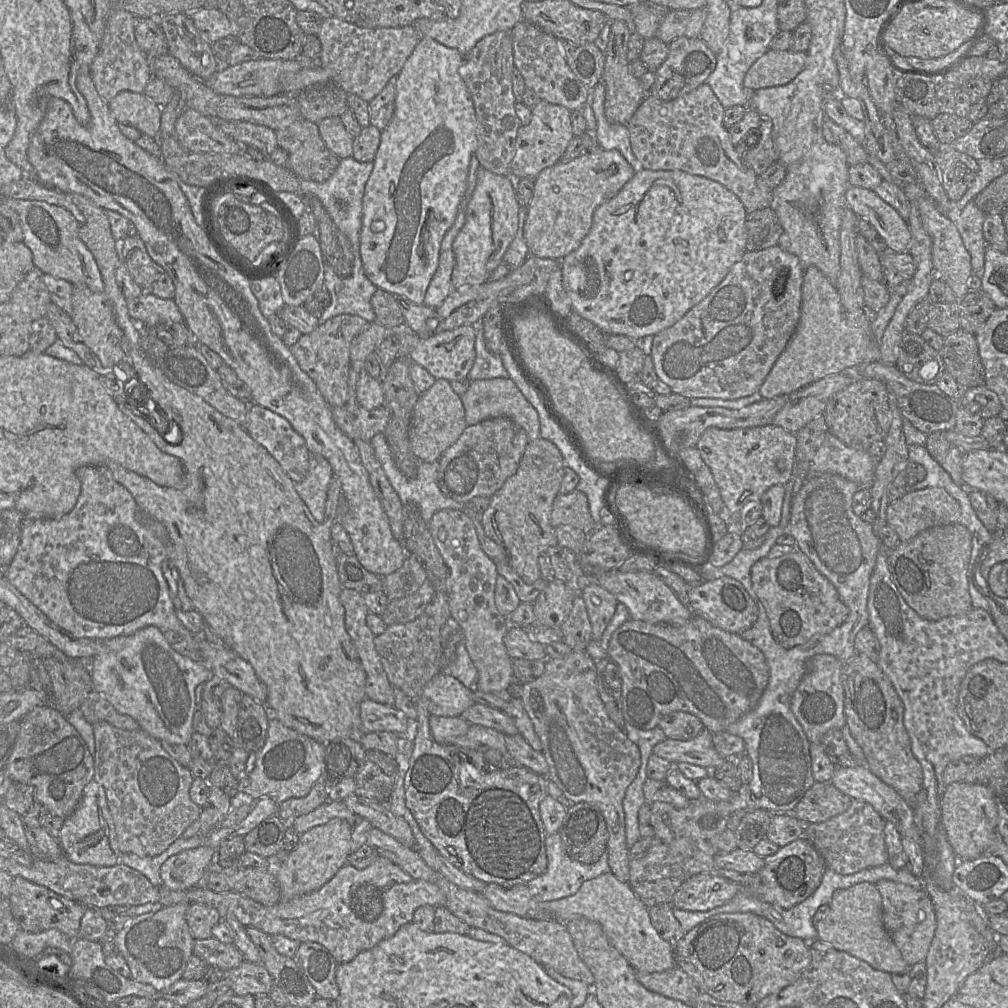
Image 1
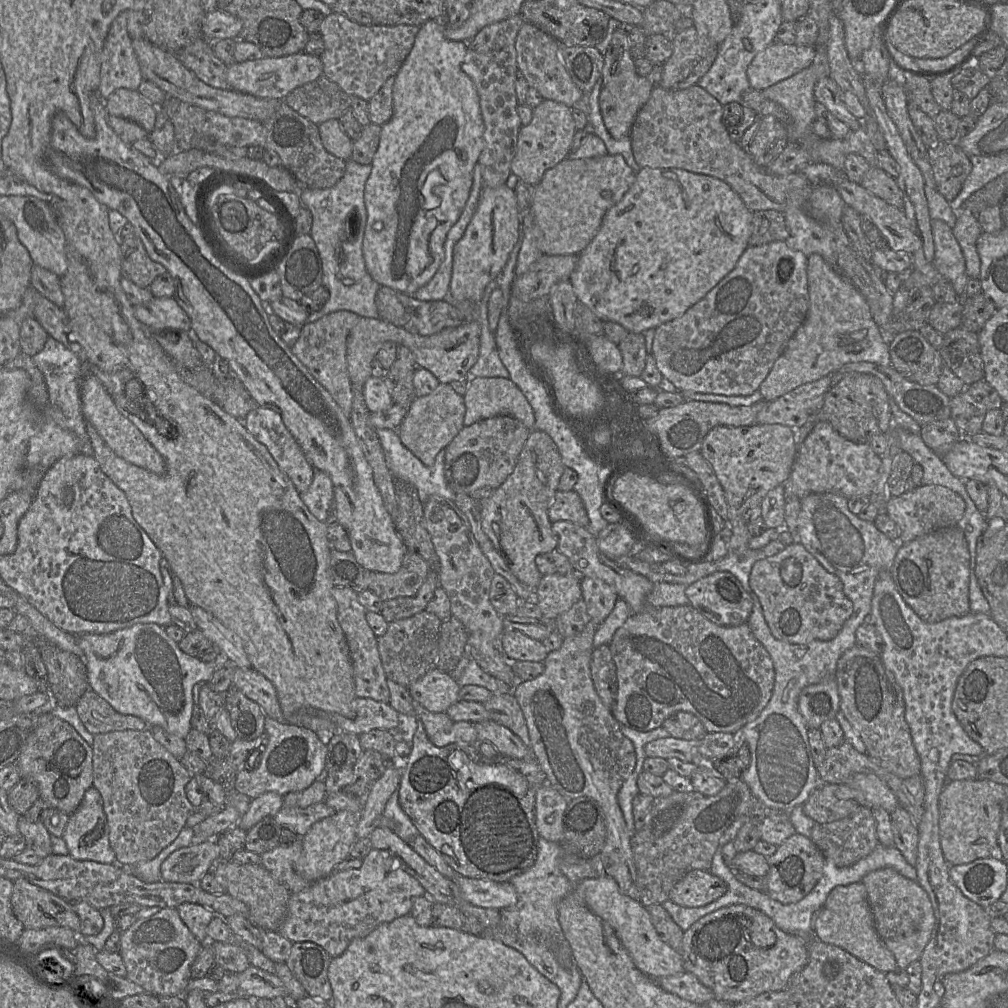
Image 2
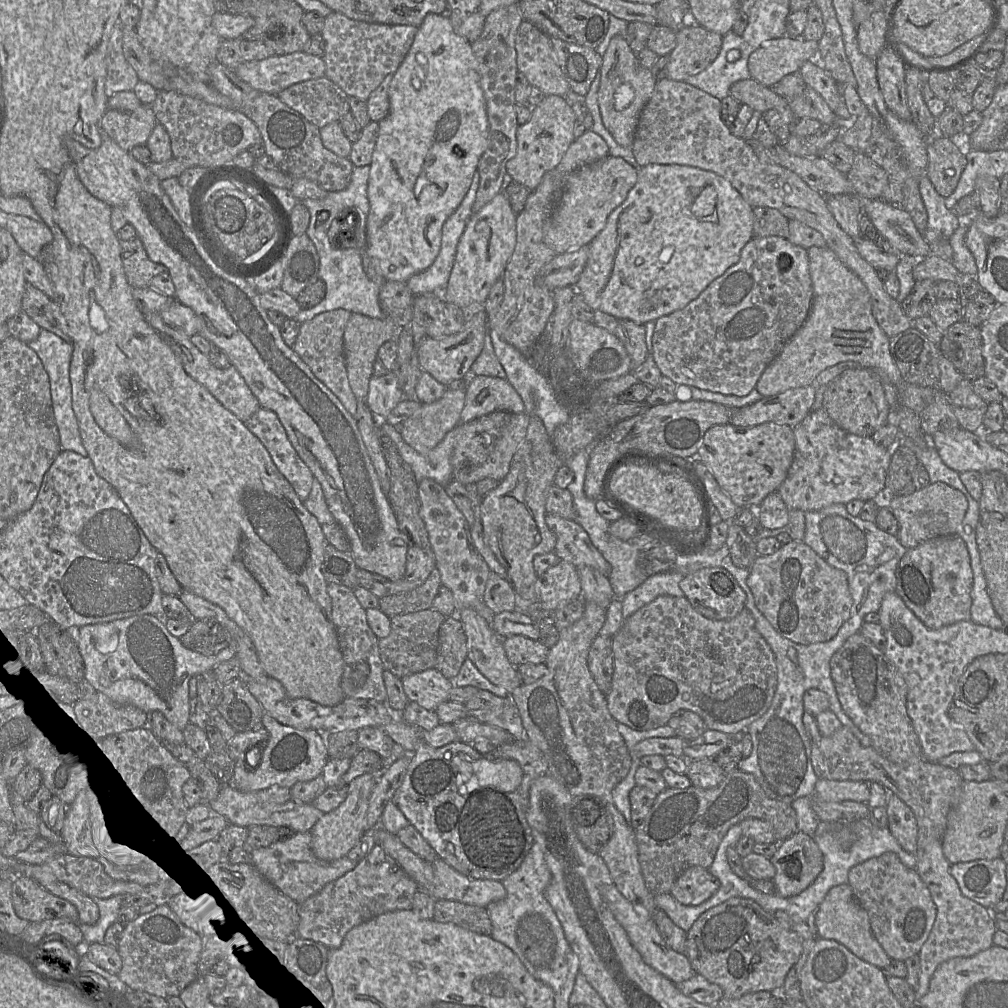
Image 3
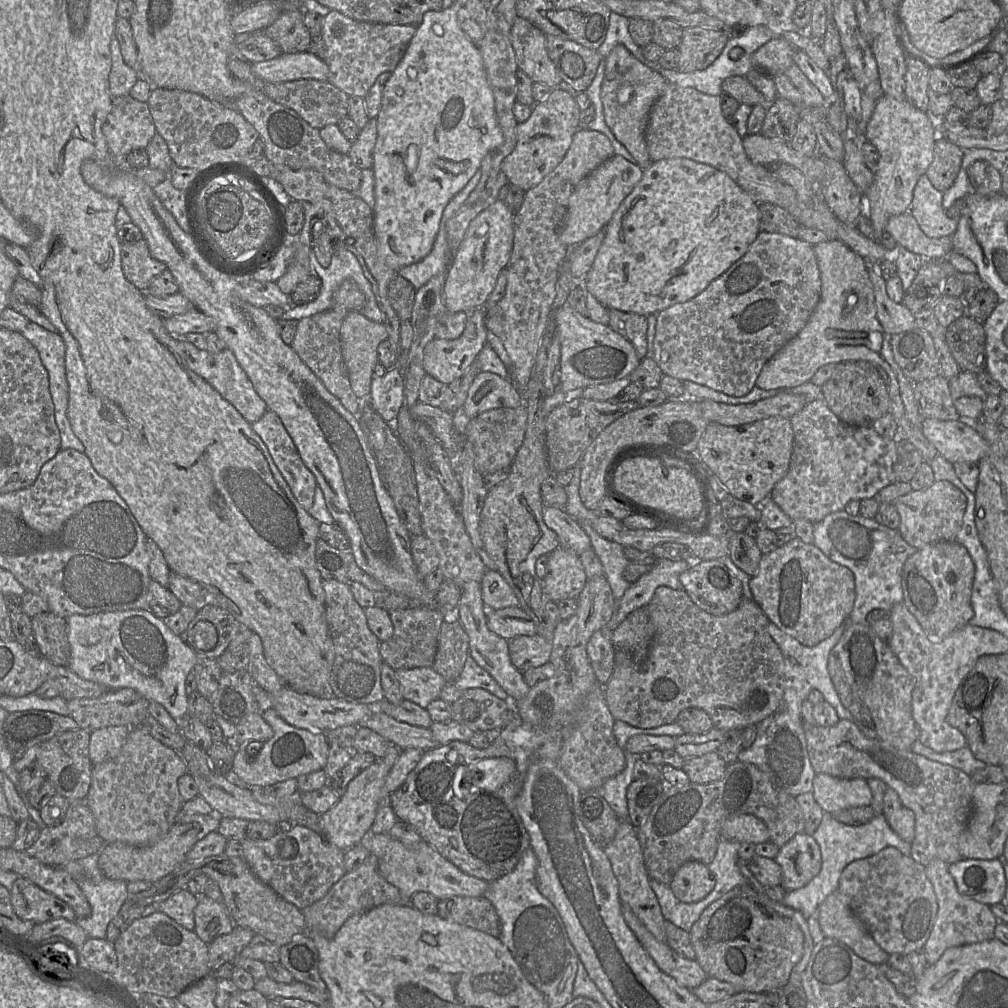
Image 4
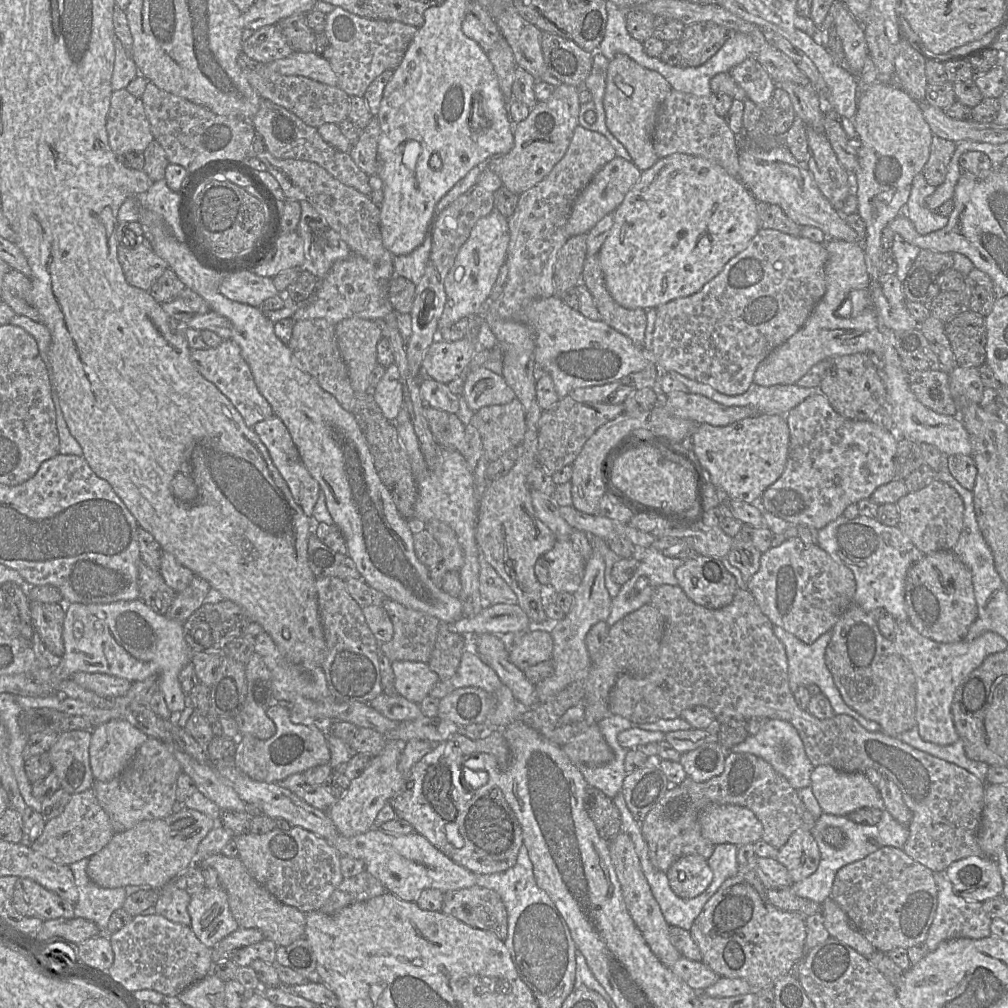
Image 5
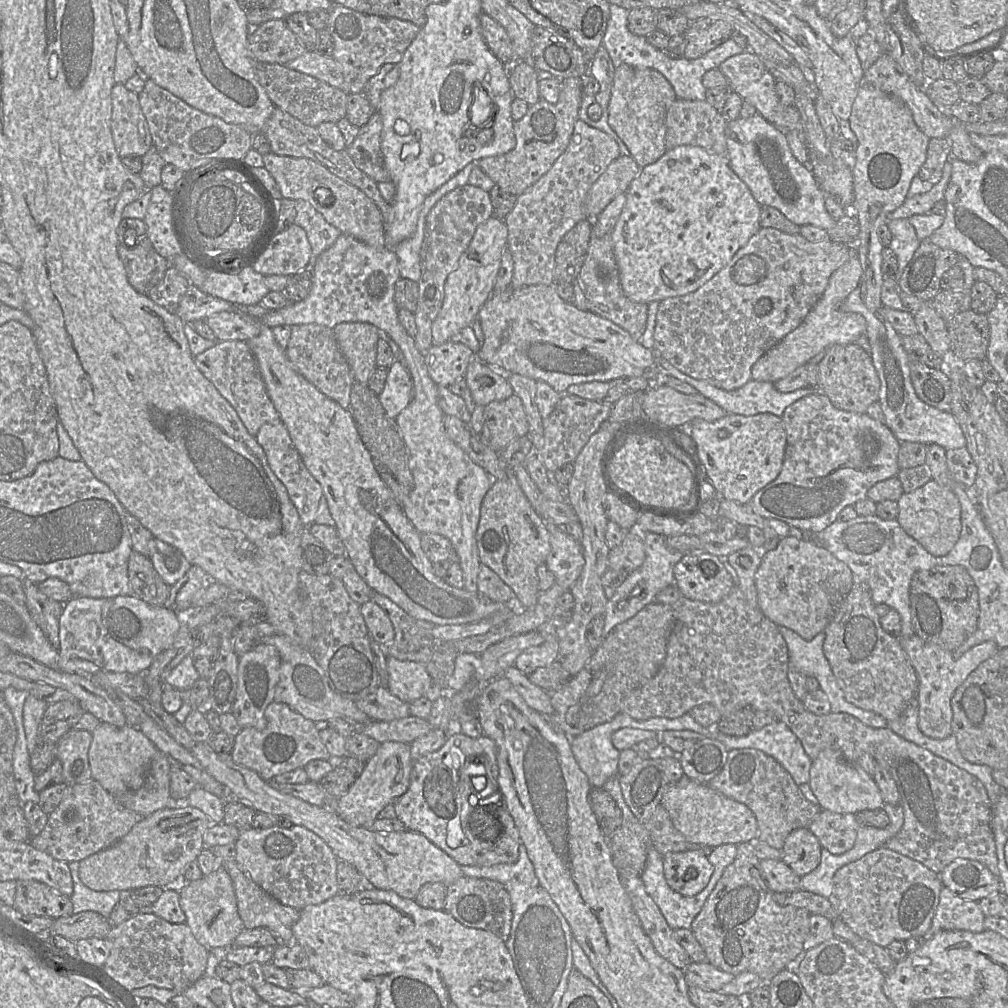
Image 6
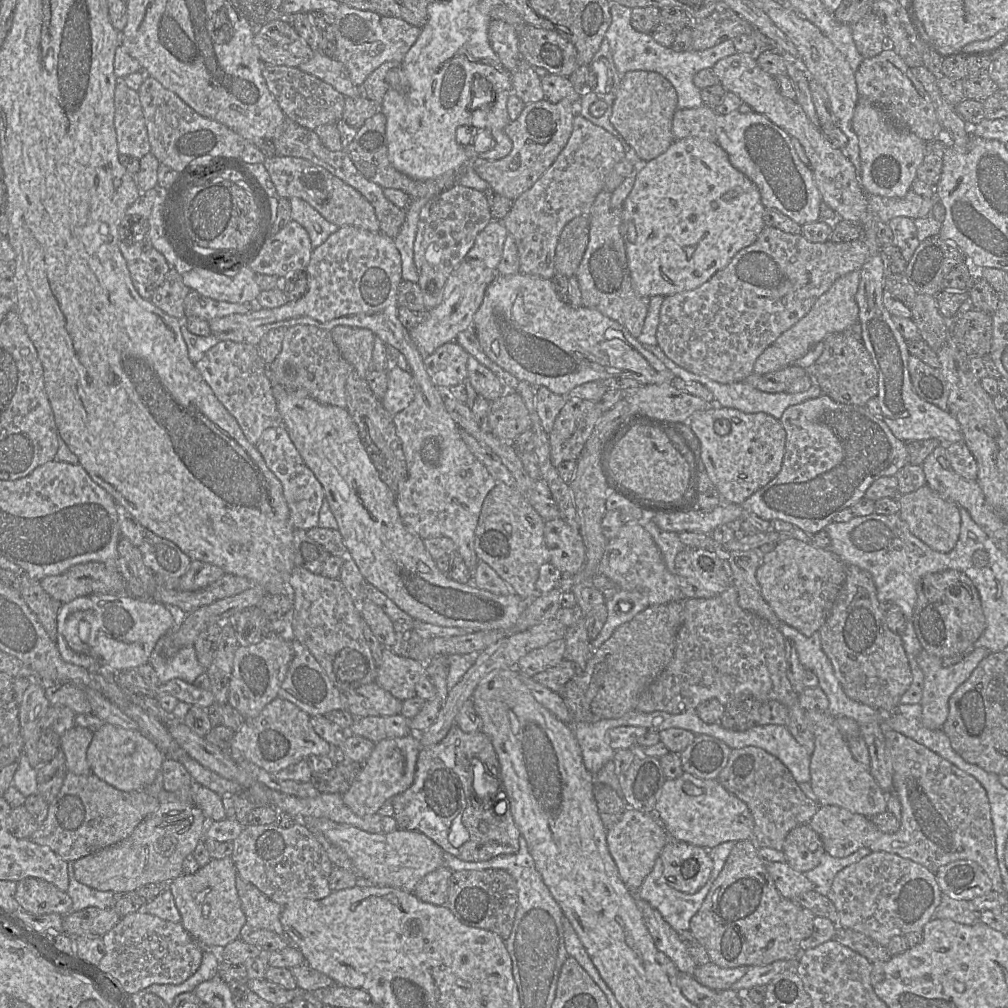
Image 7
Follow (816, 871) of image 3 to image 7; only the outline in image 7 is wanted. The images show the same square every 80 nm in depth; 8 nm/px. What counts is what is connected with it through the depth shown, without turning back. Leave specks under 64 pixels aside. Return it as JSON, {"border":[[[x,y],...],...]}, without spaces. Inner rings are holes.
{"border":[[[802,824],[787,834],[783,853],[790,867],[805,873],[820,863],[825,849],[820,836],[808,824]]]}

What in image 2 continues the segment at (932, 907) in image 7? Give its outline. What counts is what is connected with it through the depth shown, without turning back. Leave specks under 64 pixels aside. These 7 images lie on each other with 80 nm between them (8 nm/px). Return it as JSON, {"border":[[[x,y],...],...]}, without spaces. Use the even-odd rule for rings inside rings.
{"border":[[[889,867],[868,873],[861,882],[866,888],[880,939],[894,955],[897,967],[906,970],[910,963],[920,959],[935,925],[935,913],[928,894],[917,881],[910,880]]]}

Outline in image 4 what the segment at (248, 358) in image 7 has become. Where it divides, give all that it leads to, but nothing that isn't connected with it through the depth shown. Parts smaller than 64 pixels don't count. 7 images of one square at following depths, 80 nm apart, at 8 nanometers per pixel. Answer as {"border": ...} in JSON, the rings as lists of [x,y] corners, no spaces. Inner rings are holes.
{"border":[[[178,338],[177,342],[178,352],[188,368],[210,384],[249,424],[258,421],[267,412],[266,403],[254,390],[252,383],[238,364],[232,351],[225,348],[220,353],[210,354],[206,350],[199,350],[183,338]]]}

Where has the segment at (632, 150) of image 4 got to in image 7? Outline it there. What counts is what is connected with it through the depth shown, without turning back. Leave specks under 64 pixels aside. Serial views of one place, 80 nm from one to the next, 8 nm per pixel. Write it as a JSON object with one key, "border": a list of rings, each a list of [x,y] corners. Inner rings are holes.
{"border":[[[629,71],[621,77],[610,123],[634,150],[638,160],[646,163],[664,153],[675,140],[672,120],[676,110],[677,94],[666,78],[652,71]]]}

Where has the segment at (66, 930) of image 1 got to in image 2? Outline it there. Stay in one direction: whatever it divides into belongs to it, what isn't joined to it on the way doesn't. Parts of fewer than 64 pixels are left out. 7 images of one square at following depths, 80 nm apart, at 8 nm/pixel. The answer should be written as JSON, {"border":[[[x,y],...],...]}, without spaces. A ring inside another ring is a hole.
{"border":[[[13,881],[11,906],[25,929],[63,926],[79,933],[80,920],[71,903],[29,881]]]}

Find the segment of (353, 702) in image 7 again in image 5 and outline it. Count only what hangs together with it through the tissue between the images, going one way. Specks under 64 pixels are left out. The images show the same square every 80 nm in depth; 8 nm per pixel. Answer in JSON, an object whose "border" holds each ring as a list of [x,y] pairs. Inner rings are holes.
{"border":[[[383,692],[368,704],[393,721],[412,721],[424,716],[419,704],[401,695],[390,696]]]}

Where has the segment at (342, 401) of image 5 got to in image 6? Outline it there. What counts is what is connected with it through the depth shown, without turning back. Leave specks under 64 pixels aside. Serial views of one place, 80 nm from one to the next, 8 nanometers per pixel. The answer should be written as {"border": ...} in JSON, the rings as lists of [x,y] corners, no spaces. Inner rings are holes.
{"border":[[[318,324],[291,326],[291,334],[285,348],[291,366],[322,394],[348,409],[351,387],[354,383],[352,371],[342,355],[332,329]]]}

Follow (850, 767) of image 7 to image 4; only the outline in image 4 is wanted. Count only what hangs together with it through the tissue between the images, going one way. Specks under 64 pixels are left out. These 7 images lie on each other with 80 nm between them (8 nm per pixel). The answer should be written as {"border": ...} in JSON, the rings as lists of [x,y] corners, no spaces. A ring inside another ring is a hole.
{"border":[[[816,774],[813,779],[813,796],[827,813],[872,803],[872,792],[868,781],[863,778],[840,779],[828,774]]]}

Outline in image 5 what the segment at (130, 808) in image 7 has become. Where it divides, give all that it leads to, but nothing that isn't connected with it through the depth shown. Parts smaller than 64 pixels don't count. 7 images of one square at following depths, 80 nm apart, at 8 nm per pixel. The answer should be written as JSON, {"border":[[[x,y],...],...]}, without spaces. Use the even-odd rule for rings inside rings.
{"border":[[[92,788],[71,795],[64,811],[46,821],[42,834],[30,846],[57,864],[71,865],[101,851],[115,835],[108,814],[99,804]]]}

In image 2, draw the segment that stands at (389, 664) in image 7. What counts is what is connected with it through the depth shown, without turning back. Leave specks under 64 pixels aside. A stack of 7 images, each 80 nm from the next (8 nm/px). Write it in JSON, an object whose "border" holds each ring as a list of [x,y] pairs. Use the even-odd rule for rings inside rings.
{"border":[[[435,668],[412,683],[408,687],[408,690],[416,704],[420,704],[433,713],[446,713],[451,705],[459,701],[460,688],[461,686],[459,686],[458,682],[450,675],[450,673]]]}

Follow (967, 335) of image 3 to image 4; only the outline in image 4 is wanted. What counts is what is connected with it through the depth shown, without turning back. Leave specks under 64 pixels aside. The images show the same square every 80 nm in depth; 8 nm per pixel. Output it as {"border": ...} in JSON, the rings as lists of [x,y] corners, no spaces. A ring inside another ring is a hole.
{"border":[[[965,314],[945,328],[945,339],[961,371],[978,374],[986,370],[986,335],[983,323]]]}

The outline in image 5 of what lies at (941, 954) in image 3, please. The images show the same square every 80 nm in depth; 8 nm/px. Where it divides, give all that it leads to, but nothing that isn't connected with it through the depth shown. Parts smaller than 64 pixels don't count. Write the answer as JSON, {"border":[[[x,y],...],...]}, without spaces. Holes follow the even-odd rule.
{"border":[[[945,872],[934,873],[934,879],[937,886],[937,908],[924,942],[928,952],[934,951],[944,941],[959,938],[981,939],[990,936],[991,918],[984,911],[982,903],[965,900],[954,894],[952,883]]]}

